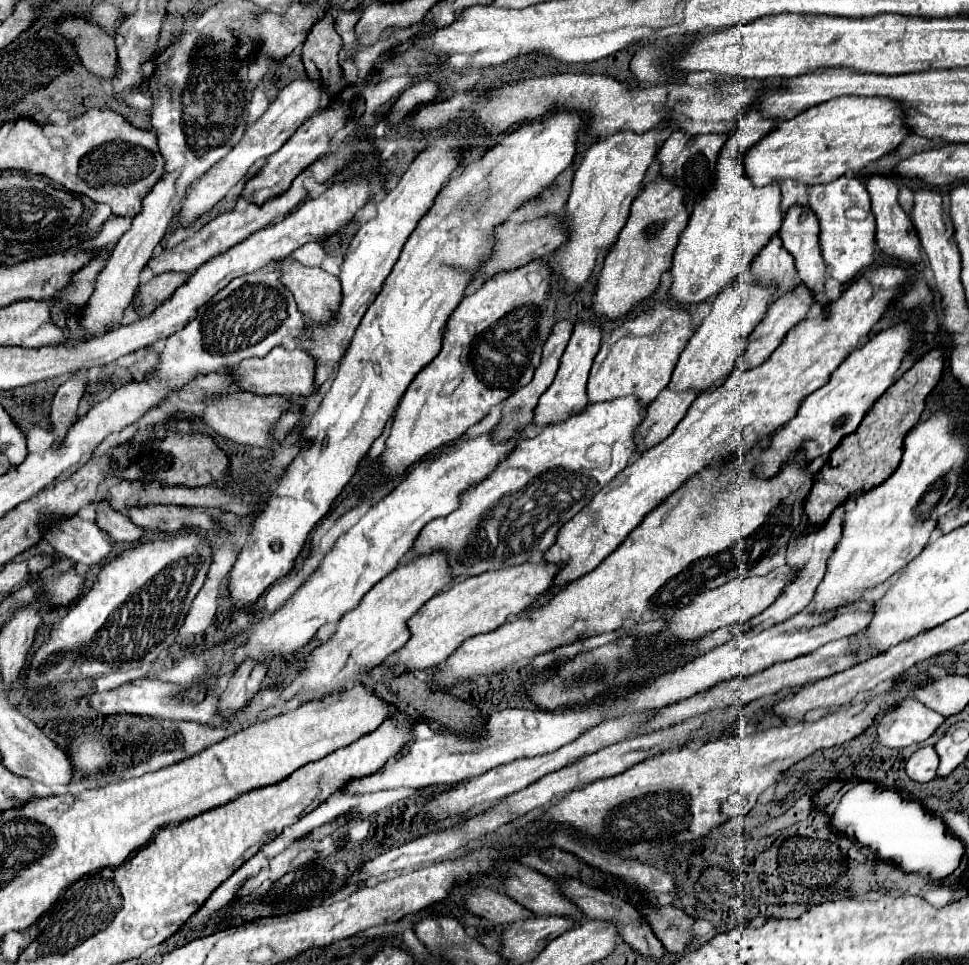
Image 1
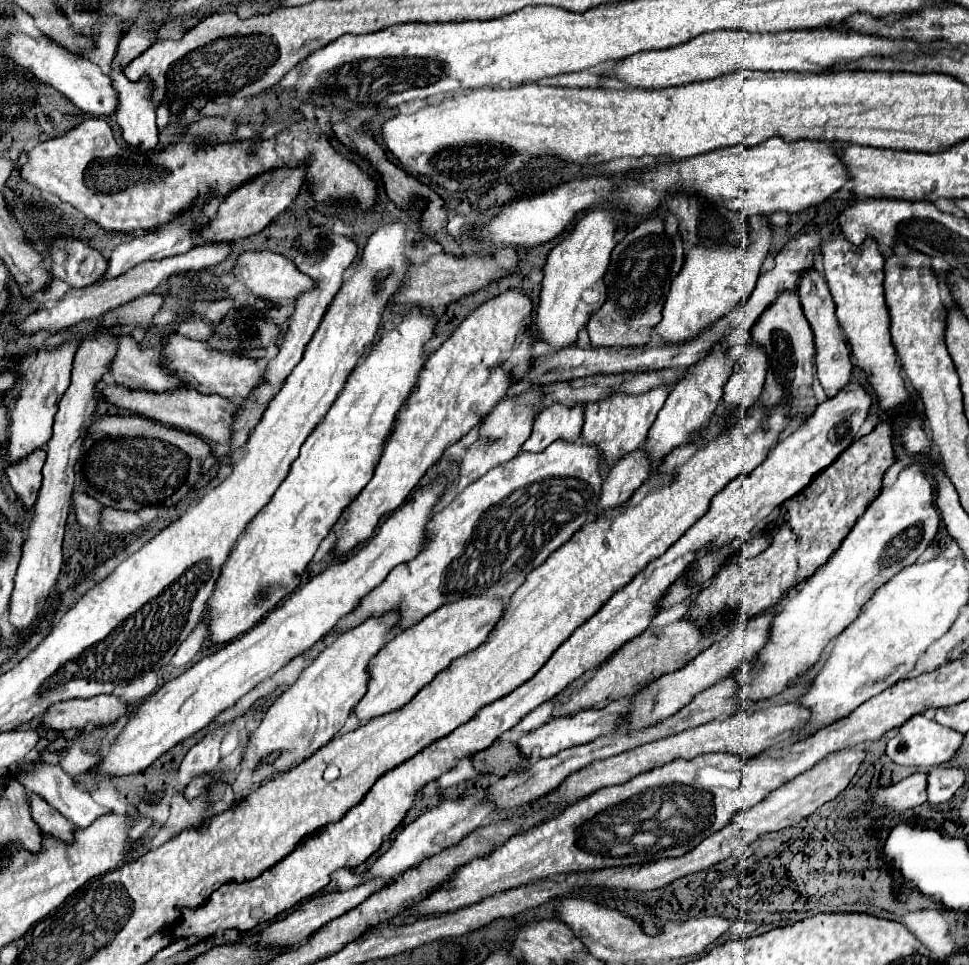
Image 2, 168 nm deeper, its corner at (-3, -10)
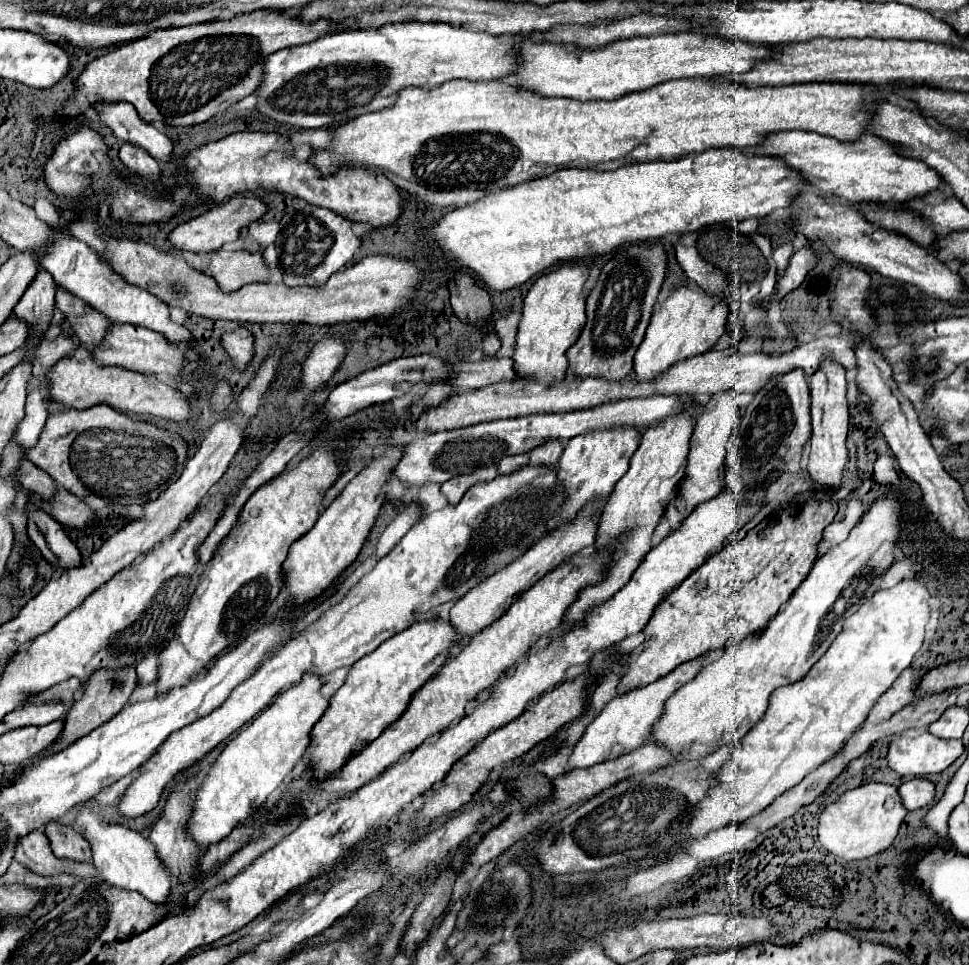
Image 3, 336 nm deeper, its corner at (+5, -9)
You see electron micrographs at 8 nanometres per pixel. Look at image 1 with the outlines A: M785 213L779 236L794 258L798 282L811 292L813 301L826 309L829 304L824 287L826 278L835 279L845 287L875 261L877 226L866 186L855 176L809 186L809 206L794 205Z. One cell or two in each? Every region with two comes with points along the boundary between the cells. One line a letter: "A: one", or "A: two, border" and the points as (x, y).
A: two, border (809, 205), (817, 219), (817, 237), (820, 254), (829, 276)

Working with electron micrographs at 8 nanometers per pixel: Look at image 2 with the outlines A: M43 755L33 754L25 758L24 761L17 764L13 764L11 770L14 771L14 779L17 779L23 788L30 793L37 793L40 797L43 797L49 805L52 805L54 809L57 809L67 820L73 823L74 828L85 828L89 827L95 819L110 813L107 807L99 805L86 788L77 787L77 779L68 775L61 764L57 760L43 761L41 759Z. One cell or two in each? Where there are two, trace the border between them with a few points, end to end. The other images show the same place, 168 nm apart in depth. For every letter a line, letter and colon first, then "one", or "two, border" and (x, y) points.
A: one

